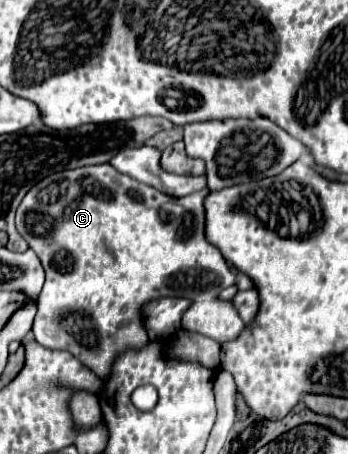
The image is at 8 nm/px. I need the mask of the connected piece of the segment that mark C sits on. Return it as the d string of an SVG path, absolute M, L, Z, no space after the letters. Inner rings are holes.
M104 163L104 165L90 165L90 167L78 167L78 169L70 169L70 171L60 171L54 175L44 177L42 181L38 181L22 199L18 211L16 211L16 229L20 231L20 235L28 241L28 245L36 251L36 255L40 257L44 271L46 271L46 283L44 289L38 297L40 305L38 305L38 313L34 319L34 327L32 333L36 337L36 341L44 347L50 349L64 349L64 351L72 351L90 371L94 371L102 381L106 381L106 373L110 373L110 365L114 365L114 357L120 357L126 349L142 349L142 345L148 343L148 335L144 329L144 323L140 319L140 309L144 303L148 303L150 299L156 297L186 297L192 299L192 307L184 313L182 317L182 327L194 333L202 333L208 335L212 339L216 339L218 343L226 343L232 341L234 337L238 337L238 333L244 329L244 321L238 317L236 309L232 307L230 301L218 301L218 293L230 285L238 285L238 275L230 271L228 263L224 261L222 253L210 245L204 237L204 197L206 193L194 193L194 195L186 195L182 199L174 199L168 197L164 193L160 193L158 189L140 183L128 175L118 173L112 165ZM42 225L52 225L48 229L46 235L42 235Z

